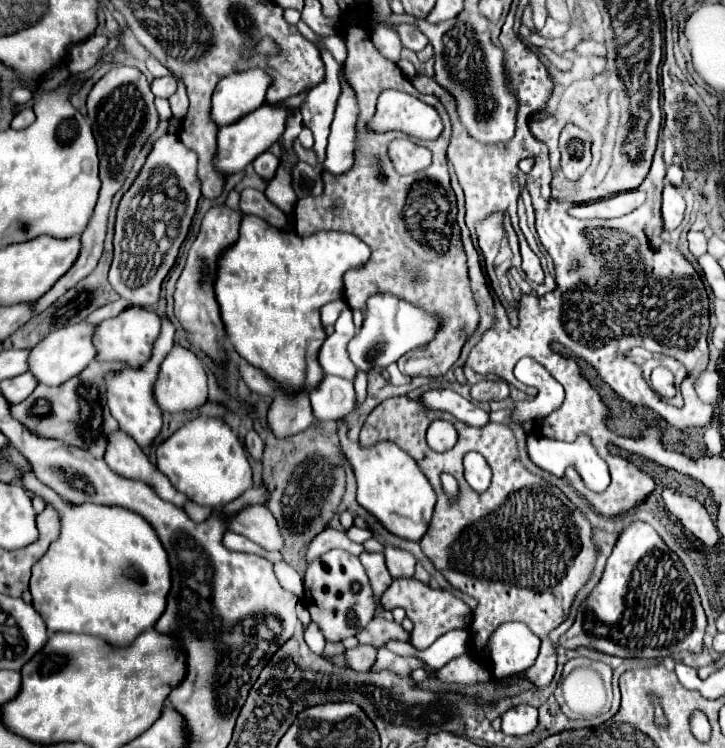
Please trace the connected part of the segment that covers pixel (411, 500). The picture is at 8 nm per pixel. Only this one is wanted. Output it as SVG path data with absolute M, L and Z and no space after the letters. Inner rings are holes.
M340 438L340 444L356 474L358 504L394 536L418 542L428 530L436 502L436 494L426 476L420 472L418 464L392 442L380 442L372 448L360 448L358 442Z

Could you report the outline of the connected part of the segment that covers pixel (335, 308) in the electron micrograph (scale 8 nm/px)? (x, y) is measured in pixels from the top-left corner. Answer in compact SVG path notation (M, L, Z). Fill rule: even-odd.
M336 300L336 302L330 302L330 304L322 306L322 310L320 310L322 326L330 326L330 324L334 324L336 318L338 318L338 314L340 314L340 310L342 310L344 306L346 306L344 300Z

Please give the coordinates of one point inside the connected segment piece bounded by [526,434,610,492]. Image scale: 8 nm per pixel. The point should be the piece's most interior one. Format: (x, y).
(553, 456)

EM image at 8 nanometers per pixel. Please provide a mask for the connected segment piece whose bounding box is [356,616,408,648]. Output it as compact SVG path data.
M374 616L368 622L368 628L364 632L360 632L360 636L356 636L356 638L360 644L370 644L374 648L380 648L390 638L398 638L398 640L406 642L408 632L402 626L398 626L396 622L388 622L380 616Z

